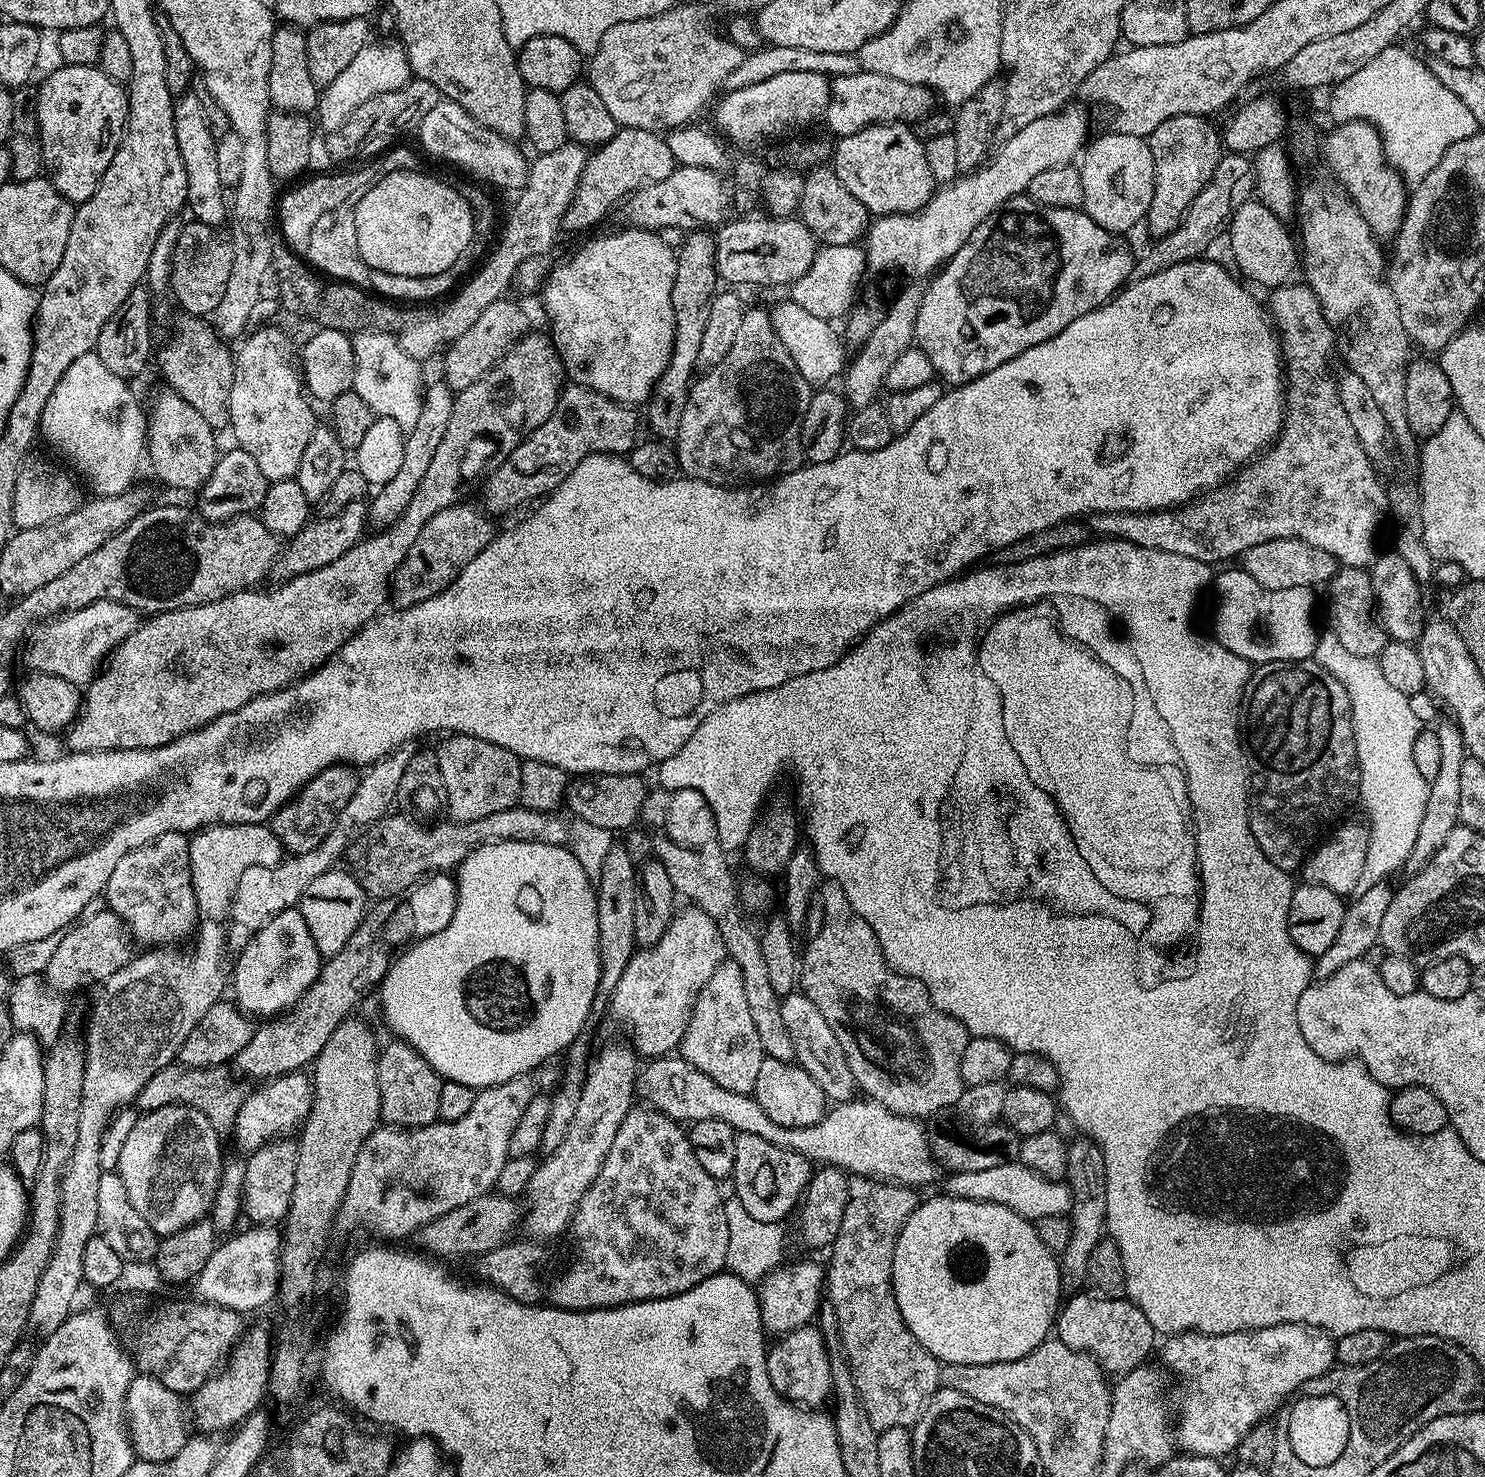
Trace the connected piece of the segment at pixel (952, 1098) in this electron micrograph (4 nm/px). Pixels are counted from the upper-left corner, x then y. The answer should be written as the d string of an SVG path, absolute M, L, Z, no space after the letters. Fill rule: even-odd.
M828 878L819 885L818 907L822 910L824 917L820 923L818 934L807 941L809 944L805 952L803 949L802 959L798 964L798 984L804 995L810 998L810 1002L814 1002L814 1006L818 1006L818 1010L822 1010L822 1018L826 1018L826 1022L830 1022L830 1030L834 1030L834 1038L838 1038L838 1046L842 1046L842 1054L850 1066L850 1074L854 1074L857 1089L867 1099L876 1100L882 1106L886 1106L886 1110L899 1116L931 1118L945 1110L955 1109L958 1098L962 1098L966 1087L962 1082L962 1053L966 1051L970 1039L966 1026L962 1026L962 1022L958 1022L942 1010L938 1010L932 1001L932 995L926 990L926 986L922 986L922 982L918 982L918 978L903 976L886 962L874 930L868 925L866 918L859 916L854 910L854 906L850 906L850 898L846 898L846 890L842 890L842 886L837 880Z

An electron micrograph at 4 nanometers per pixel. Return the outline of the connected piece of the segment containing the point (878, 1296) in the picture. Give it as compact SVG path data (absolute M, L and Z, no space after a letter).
M853 1175L848 1181L848 1201L846 1202L846 1214L842 1214L842 1227L838 1229L838 1238L832 1243L828 1264L826 1263L826 1300L832 1305L834 1314L838 1318L838 1330L840 1331L840 1346L842 1355L848 1362L848 1369L854 1378L854 1386L858 1386L858 1394L862 1398L862 1406L866 1406L866 1414L870 1422L874 1422L877 1432L882 1433L891 1428L911 1429L916 1423L921 1412L924 1410L928 1399L941 1387L940 1369L942 1367L939 1360L935 1360L922 1345L910 1334L902 1314L898 1310L898 1302L892 1293L892 1263L894 1262L894 1246L898 1242L898 1234L902 1234L902 1226L906 1226L906 1218L915 1210L918 1203L918 1196L911 1188L906 1188L902 1184L886 1184L883 1180L870 1180L866 1176Z

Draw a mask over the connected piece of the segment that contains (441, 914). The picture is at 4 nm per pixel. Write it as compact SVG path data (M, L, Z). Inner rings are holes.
M433 873L419 881L387 918L382 933L372 914L367 915L358 930L338 954L329 957L293 1011L294 1018L288 1027L276 1020L266 1020L257 1025L246 1044L235 1056L233 1065L246 1076L257 1080L276 1079L288 1072L299 1071L311 1065L327 1039L341 1022L351 1017L362 999L383 980L392 961L392 953L386 944L409 943L417 939L428 939L449 925L457 908L456 881L447 873ZM386 942L386 943L385 943ZM353 1010L353 1012L351 1012Z

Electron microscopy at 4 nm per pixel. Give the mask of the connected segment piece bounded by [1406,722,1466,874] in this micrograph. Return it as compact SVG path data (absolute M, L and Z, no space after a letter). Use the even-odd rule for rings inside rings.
M1451 722L1435 725L1436 737L1441 750L1441 761L1438 765L1438 775L1428 785L1428 797L1426 798L1426 810L1422 813L1422 822L1418 829L1418 842L1414 842L1414 850L1410 854L1406 868L1409 873L1415 874L1428 863L1428 860L1446 842L1450 830L1454 830L1460 824L1458 814L1458 801L1460 800L1460 780L1458 774L1462 770L1462 762L1466 758L1466 749L1462 742L1462 734L1458 726Z

